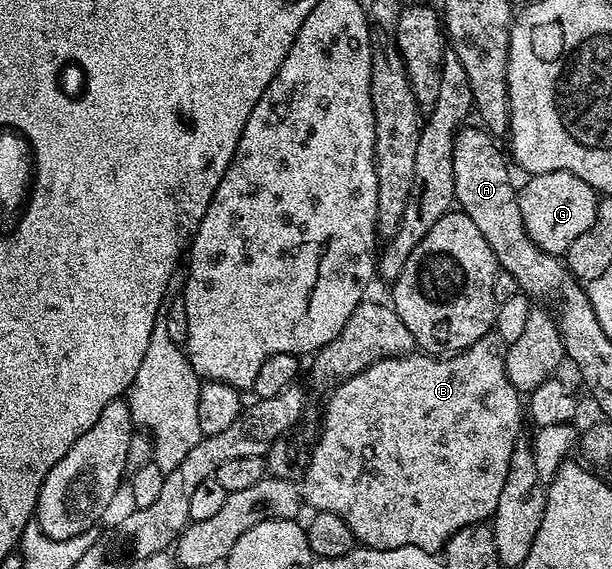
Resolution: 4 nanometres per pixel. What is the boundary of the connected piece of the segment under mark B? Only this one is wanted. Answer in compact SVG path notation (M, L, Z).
M491 337L479 338L473 346L467 346L458 354L451 356L433 356L427 352L409 352L396 358L380 358L367 366L362 372L350 376L342 385L327 395L328 403L324 406L324 423L320 426L320 435L316 438L316 447L311 447L308 467L302 479L302 502L305 507L312 506L313 511L334 512L350 524L357 543L369 550L402 548L413 546L433 552L443 551L444 545L458 532L470 524L487 523L498 508L498 496L506 484L506 472L510 472L510 452L514 452L521 437L520 425L524 422L524 410L520 407L521 391L510 384L506 374L504 350L499 341Z

